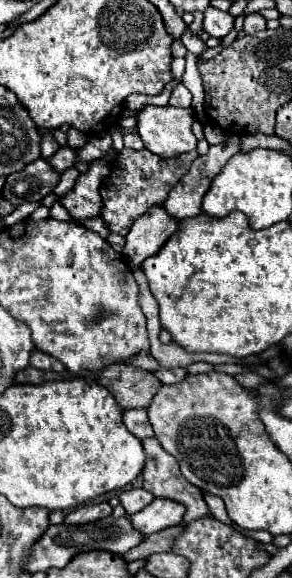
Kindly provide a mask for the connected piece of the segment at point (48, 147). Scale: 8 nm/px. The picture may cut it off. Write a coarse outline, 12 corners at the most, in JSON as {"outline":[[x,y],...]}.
{"outline":[[45,132],[41,140],[41,156],[47,158],[59,144],[51,138],[49,132]]}

